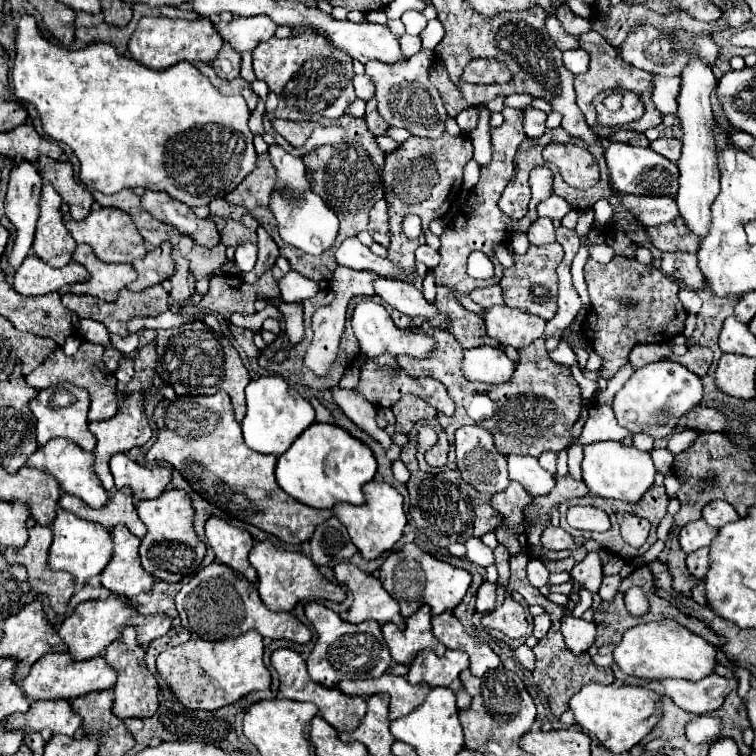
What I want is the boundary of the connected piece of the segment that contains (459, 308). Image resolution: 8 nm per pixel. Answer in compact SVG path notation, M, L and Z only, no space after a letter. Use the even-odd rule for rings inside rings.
M438 286L436 308L452 320L450 332L454 334L454 338L460 342L462 348L468 350L468 348L476 348L476 346L496 346L496 348L500 346L494 338L486 336L484 320L478 314L466 310L454 296L452 288Z

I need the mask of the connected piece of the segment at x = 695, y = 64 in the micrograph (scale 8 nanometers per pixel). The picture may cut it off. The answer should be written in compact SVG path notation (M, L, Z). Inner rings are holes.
M692 58L688 68L682 72L682 90L678 96L678 118L682 120L682 156L678 160L680 168L680 190L676 194L678 210L682 220L696 236L706 236L710 226L710 206L714 196L718 194L718 160L716 160L716 146L714 146L714 132L712 128L712 106L710 94L714 90L716 76L712 68L702 64L698 58Z

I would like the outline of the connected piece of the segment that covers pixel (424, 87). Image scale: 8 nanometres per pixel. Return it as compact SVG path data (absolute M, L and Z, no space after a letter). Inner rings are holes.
M420 50L412 56L412 80L406 78L406 66L404 64L382 64L382 62L366 62L366 74L372 76L376 84L376 100L378 100L378 112L380 116L396 128L406 128L414 136L426 136L426 138L438 138L446 130L446 120L450 118L444 110L442 98L438 90L428 80L428 66L432 64L432 52Z

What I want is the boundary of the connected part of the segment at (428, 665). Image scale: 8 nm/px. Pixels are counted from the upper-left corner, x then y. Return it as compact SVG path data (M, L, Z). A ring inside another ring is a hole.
M422 650L410 664L408 680L410 684L428 684L430 688L444 686L450 688L458 698L458 708L466 710L472 702L470 694L464 690L458 674L468 668L468 656L462 650L446 650L440 658L432 650Z

